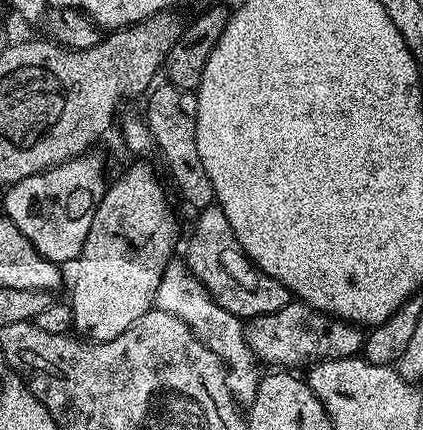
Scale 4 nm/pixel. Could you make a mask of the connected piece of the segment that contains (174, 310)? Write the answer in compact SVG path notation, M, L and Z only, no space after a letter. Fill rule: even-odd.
M172 259L167 265L165 274L161 278L161 286L157 286L154 307L160 308L165 314L173 314L189 326L189 330L217 358L221 358L224 368L227 370L227 385L229 394L240 406L249 406L253 398L257 398L257 386L261 379L260 361L255 355L255 351L249 346L247 341L247 330L244 321L240 317L229 314L225 306L221 306L207 292L207 287L200 280L196 280L187 269L186 263L182 259Z

